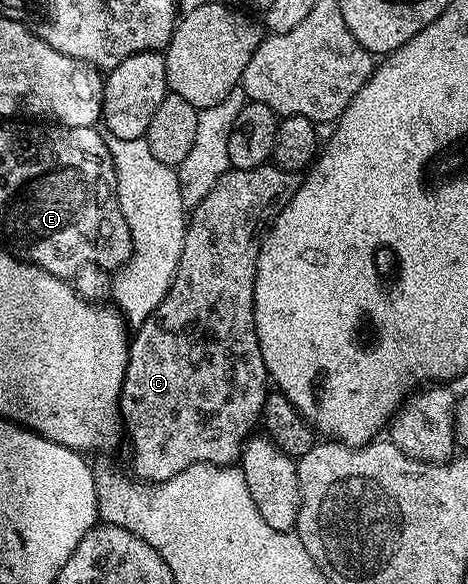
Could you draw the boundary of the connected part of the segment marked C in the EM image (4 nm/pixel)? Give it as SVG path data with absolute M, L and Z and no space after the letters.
M266 164L250 170L230 168L222 174L220 180L215 184L215 188L211 188L211 192L207 192L207 196L203 196L200 204L192 207L185 228L183 252L179 256L179 264L171 288L167 292L167 296L161 300L159 308L155 308L155 312L151 316L147 316L147 320L143 320L141 326L136 327L129 343L129 363L125 369L125 379L121 385L119 409L123 430L127 435L127 442L129 438L130 444L133 445L134 472L132 471L132 473L138 479L152 484L163 480L171 480L171 476L175 476L175 472L183 472L183 468L191 468L191 464L206 462L216 466L231 466L240 459L247 439L254 433L253 425L255 427L258 425L267 393L265 382L267 386L270 381L269 372L265 368L261 345L259 344L257 325L255 324L255 308L253 307L253 293L255 292L255 280L257 279L257 257L261 254L261 244L267 227L280 214L281 209L288 204L291 196L295 196L295 192L301 187L302 181L303 178L300 173L284 170L276 164Z

